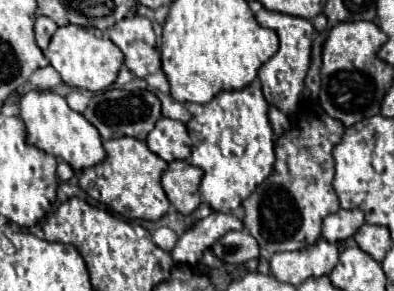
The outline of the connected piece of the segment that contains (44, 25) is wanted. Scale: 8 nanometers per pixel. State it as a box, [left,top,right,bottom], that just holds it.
[35,17,57,49]

